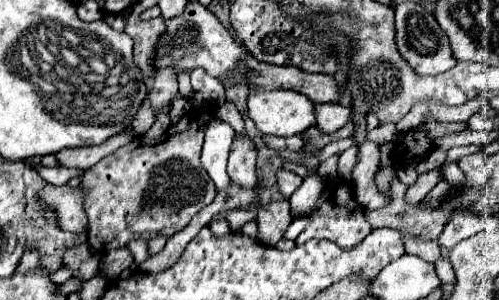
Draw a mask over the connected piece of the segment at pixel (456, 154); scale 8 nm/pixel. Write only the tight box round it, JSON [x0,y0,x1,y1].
[447,145,481,161]

